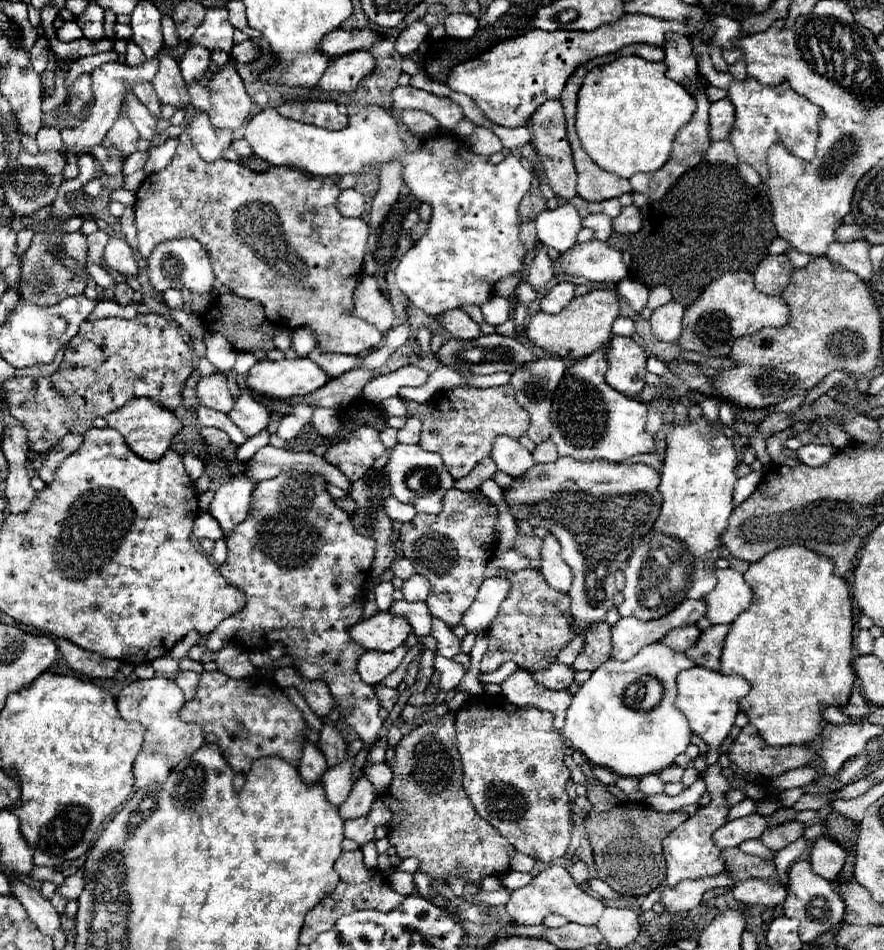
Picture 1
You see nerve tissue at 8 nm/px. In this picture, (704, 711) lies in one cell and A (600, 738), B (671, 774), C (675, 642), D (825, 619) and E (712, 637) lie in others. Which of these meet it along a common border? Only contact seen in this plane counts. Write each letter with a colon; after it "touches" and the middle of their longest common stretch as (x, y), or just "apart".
A: touches (676, 697)
B: apart
C: apart
D: touches (741, 677)
E: touches (707, 667)

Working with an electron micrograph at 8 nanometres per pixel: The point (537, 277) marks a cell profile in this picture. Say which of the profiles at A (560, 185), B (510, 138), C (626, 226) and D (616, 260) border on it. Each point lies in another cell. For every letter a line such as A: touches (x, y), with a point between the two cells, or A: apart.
A: apart
B: apart
C: apart
D: touches (552, 266)

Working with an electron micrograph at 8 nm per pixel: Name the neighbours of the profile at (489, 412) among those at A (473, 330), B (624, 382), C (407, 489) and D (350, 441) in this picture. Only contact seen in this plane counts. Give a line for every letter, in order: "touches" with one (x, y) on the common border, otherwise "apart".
A: apart
B: apart
C: touches (441, 459)
D: apart

